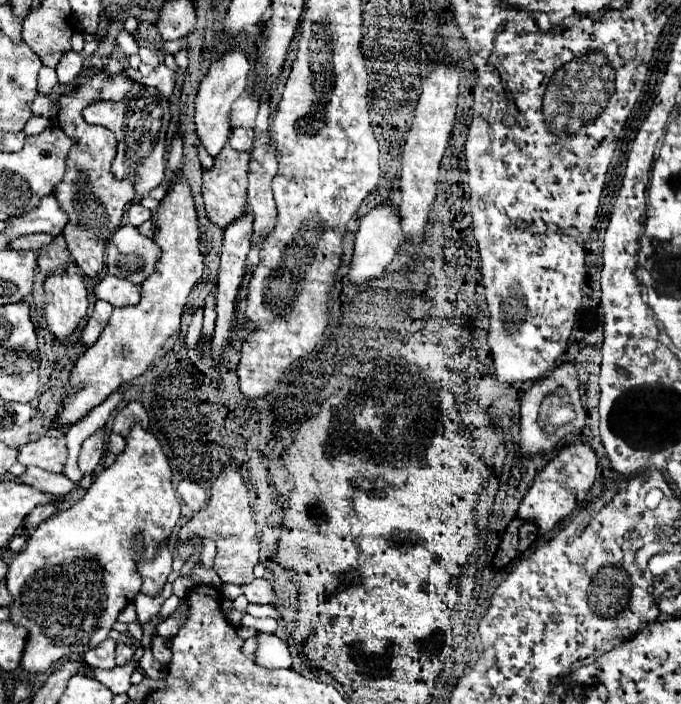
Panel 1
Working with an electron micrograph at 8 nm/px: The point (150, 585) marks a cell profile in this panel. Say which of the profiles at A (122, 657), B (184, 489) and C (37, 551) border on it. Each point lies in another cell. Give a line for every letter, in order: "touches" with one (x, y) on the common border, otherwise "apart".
A: apart
B: apart
C: touches (140, 575)

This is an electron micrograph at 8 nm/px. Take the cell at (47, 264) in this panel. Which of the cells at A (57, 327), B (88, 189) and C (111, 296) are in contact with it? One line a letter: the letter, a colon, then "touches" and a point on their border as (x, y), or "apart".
A: touches (59, 273)
B: touches (67, 248)
C: apart

